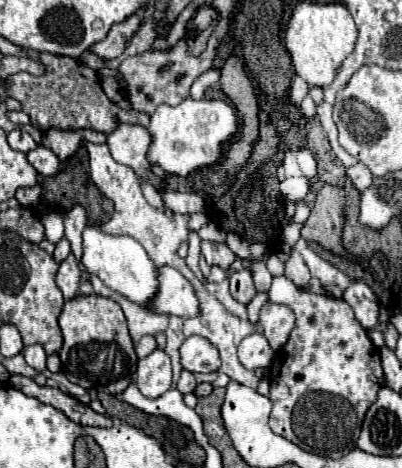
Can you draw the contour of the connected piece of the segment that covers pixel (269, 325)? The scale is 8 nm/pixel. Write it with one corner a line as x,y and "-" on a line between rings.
266,302
260,310
258,328
262,330
262,334
270,342
272,350
278,352
286,344
292,328
294,328
294,312
284,304

